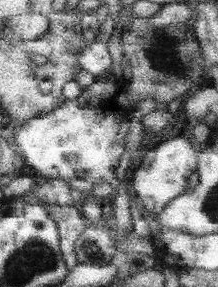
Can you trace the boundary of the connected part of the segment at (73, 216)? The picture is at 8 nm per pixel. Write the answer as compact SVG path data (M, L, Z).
M41 198L41 201L49 207L51 218L59 223L63 259L72 269L77 268L81 263L78 259L77 241L89 227L89 220L83 215L80 205L59 206L51 204L45 198Z

